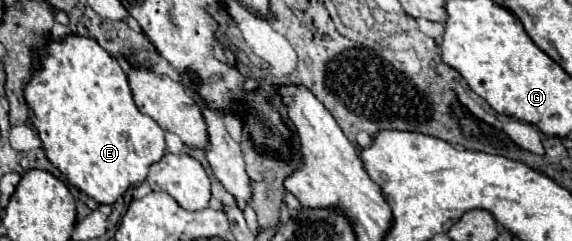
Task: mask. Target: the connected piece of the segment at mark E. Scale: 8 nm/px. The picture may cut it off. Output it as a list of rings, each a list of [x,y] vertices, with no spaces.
[[[70,34],[64,42],[48,42],[42,48],[42,56],[34,60],[34,68],[34,78],[26,86],[24,94],[28,106],[34,110],[32,124],[40,134],[46,158],[72,186],[94,198],[98,204],[112,206],[128,188],[140,186],[148,176],[148,168],[166,154],[164,130],[136,108],[128,76],[120,68],[118,60],[100,48],[96,40]]]

